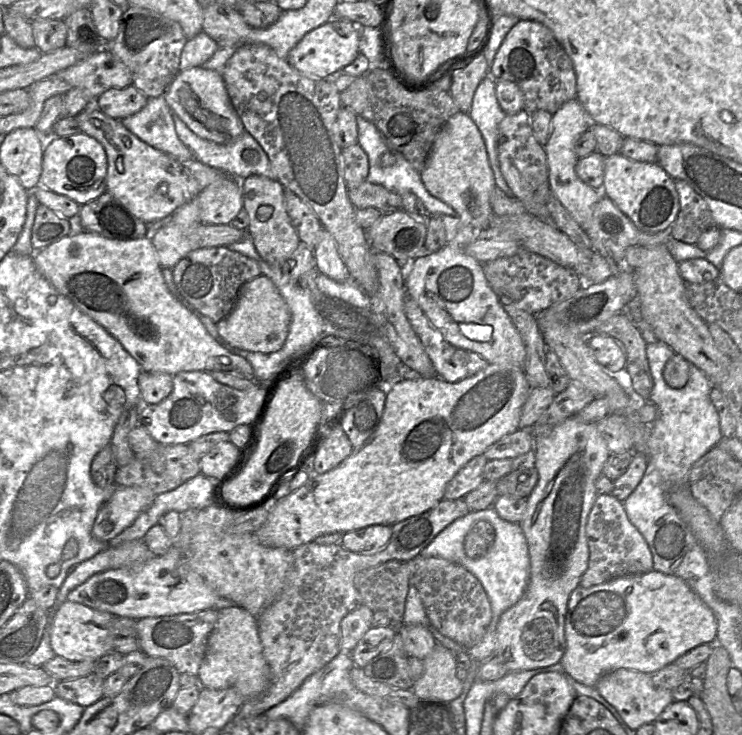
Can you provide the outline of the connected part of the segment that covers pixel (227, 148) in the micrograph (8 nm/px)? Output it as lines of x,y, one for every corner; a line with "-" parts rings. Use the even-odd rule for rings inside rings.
172,114
172,117
175,124
175,130
179,139
191,150
194,159
208,166
221,169
226,174
236,177
238,179
245,179
251,175
262,175
269,179
277,180
277,176
271,168
270,160
267,153
248,131
245,130
233,142
227,144
218,144
196,135
176,114
-
247,149
255,150
258,153
259,159
257,163
247,163
243,159
243,152

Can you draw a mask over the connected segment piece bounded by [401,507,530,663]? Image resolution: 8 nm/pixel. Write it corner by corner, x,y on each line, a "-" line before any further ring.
487,508
481,511
470,512
467,515
460,517
444,528
420,553
420,556
424,558
437,557
449,560
451,562
462,565
470,573
472,573
478,581
481,583
485,590
491,605
492,619
487,628
487,631
483,639
474,645
473,647
465,647
452,639
442,635
437,629
430,625
429,619
426,615
421,597
418,590
409,585
407,592
405,611
401,625
421,625
425,628
429,628
435,644
442,645
456,653
465,653
478,662
486,661
495,655
497,650
497,627
500,616
514,606
525,594
529,577
530,577
530,560
528,552
528,544
522,528
519,523
511,523
503,520
494,508

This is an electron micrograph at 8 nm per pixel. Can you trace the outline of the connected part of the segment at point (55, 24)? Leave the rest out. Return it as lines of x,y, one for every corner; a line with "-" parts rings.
35,19
31,21
31,27
35,47
42,54
66,46
67,28
63,20

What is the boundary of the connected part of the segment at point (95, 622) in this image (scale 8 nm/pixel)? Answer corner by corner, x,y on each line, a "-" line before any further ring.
66,600
53,612
50,611
50,637
54,653
71,661
97,661
105,654
114,652
110,634
110,622
113,617
116,616

